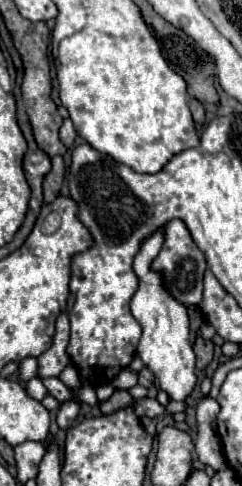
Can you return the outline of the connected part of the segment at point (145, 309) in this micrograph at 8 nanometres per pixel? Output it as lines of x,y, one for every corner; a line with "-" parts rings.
158,228
148,236
136,258
134,258
134,274
138,276
138,290
132,296
130,310
132,316
138,320
142,326
142,338
138,344
138,356
142,362
154,372
154,376
160,382
160,388
168,392
172,400
186,400
186,396
192,392
196,384
196,374
194,374
194,352
190,344
190,322
188,322
188,312
182,302
178,302
164,286
164,274
156,272
152,268
152,262
162,250
164,242
164,228

